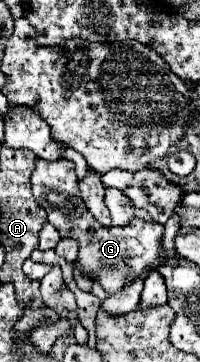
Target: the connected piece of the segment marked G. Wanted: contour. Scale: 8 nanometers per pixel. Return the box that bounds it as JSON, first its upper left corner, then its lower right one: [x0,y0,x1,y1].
[33,158,177,294]

